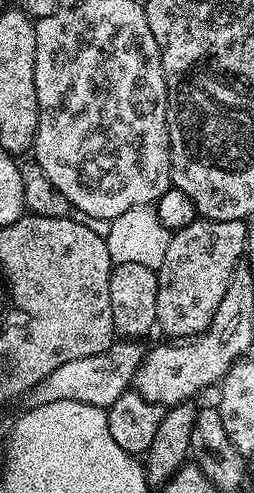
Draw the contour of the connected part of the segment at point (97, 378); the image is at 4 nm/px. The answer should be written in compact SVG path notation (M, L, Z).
M118 339L108 347L108 351L100 351L100 355L84 355L84 359L72 359L64 363L56 371L52 371L48 379L44 379L25 394L25 404L33 407L44 403L71 401L109 409L112 403L116 403L116 399L120 399L120 395L127 393L133 386L134 376L144 356L144 349L138 345L141 344L134 339Z

